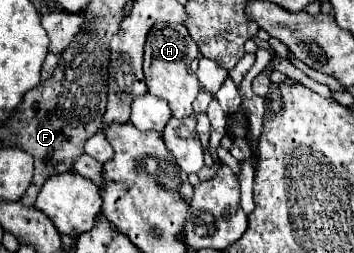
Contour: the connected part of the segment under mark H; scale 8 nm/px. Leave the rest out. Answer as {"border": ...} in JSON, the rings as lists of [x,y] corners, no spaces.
{"border":[[[155,23],[147,35],[145,43],[145,57],[143,57],[143,71],[147,89],[151,95],[165,99],[173,111],[173,117],[183,119],[193,113],[191,103],[201,91],[201,85],[197,81],[197,75],[191,75],[191,61],[199,55],[199,49],[195,41],[191,39],[185,25],[177,23]]]}

